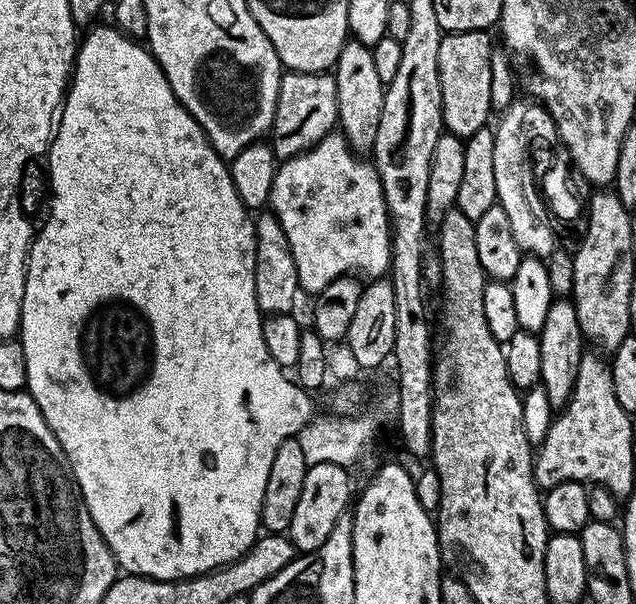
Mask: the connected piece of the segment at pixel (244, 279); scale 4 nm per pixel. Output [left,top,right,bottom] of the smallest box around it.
[19,24,315,581]

